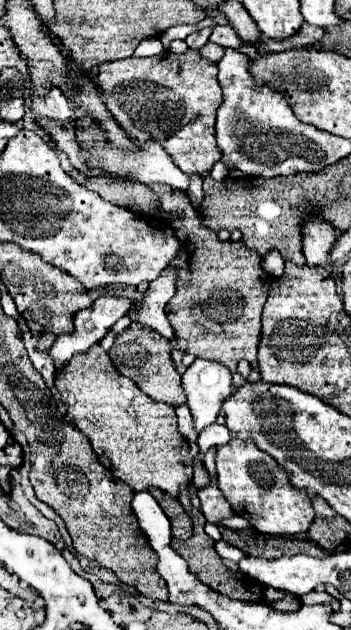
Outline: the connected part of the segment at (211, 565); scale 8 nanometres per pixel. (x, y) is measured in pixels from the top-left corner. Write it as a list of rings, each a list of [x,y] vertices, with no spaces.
[[[187,487],[181,489],[179,501],[181,501],[183,509],[189,513],[189,517],[193,519],[193,535],[191,535],[187,541],[175,541],[175,539],[173,539],[171,545],[173,545],[173,549],[187,561],[189,571],[195,573],[195,575],[199,575],[199,581],[201,581],[201,583],[205,583],[207,587],[211,587],[211,589],[217,591],[217,593],[227,595],[229,599],[249,601],[249,603],[263,603],[263,605],[267,603],[269,607],[275,607],[277,611],[287,611],[287,613],[289,613],[289,611],[297,611],[297,609],[301,607],[301,601],[299,601],[295,595],[287,593],[287,591],[283,593],[283,597],[281,597],[279,601],[267,601],[267,597],[265,597],[265,587],[259,585],[259,581],[255,581],[255,579],[251,579],[251,577],[247,577],[247,575],[243,575],[243,573],[233,573],[231,569],[227,569],[227,567],[223,565],[221,557],[219,557],[217,551],[215,551],[215,541],[213,541],[211,537],[207,537],[207,533],[203,531],[207,519],[203,517],[201,511],[197,511],[197,509],[191,505],[191,501],[189,501],[189,497],[187,497]]]

